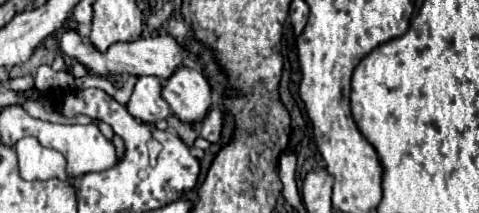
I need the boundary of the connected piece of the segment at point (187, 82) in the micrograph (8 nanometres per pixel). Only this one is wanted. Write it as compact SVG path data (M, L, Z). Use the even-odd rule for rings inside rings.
M180 67L172 79L164 83L162 91L172 113L182 123L202 123L212 107L212 93L206 77L194 69Z

